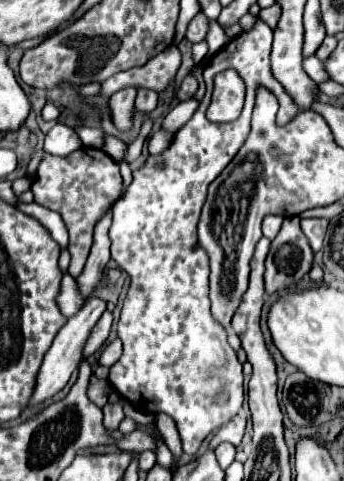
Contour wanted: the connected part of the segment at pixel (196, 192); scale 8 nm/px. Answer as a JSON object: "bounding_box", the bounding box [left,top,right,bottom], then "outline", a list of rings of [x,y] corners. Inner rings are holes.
{"bounding_box":[109,20,301,456],"outline":[[[261,20],[257,26],[249,32],[239,34],[237,38],[229,40],[217,54],[211,58],[211,62],[203,70],[203,80],[207,86],[205,96],[199,102],[199,108],[191,116],[191,120],[173,136],[171,144],[165,148],[159,156],[149,156],[145,166],[133,172],[133,182],[127,190],[127,194],[115,202],[113,206],[113,226],[111,226],[111,258],[119,264],[121,270],[125,270],[131,278],[131,286],[127,290],[127,296],[123,300],[121,316],[117,322],[117,336],[123,342],[123,354],[121,358],[109,368],[109,384],[115,386],[115,390],[127,398],[135,408],[149,412],[149,414],[169,414],[175,420],[175,426],[181,436],[183,452],[187,456],[195,456],[201,442],[217,428],[221,428],[225,422],[229,422],[243,404],[243,372],[241,362],[237,360],[235,350],[227,344],[227,332],[223,326],[217,326],[211,316],[211,302],[209,302],[209,256],[197,242],[197,222],[201,208],[205,204],[207,186],[221,174],[221,170],[233,160],[237,150],[241,148],[241,142],[245,142],[249,130],[251,130],[251,112],[255,104],[255,90],[257,86],[267,86],[275,92],[279,102],[279,110],[276,114],[276,124],[286,125],[291,122],[299,112],[301,106],[293,102],[293,98],[285,88],[279,88],[279,82],[275,80],[271,72],[270,54],[273,42],[273,30],[263,24]],[[233,68],[239,72],[239,76],[245,80],[245,108],[239,116],[239,120],[229,124],[215,124],[205,118],[207,100],[213,90],[213,78]]]}

